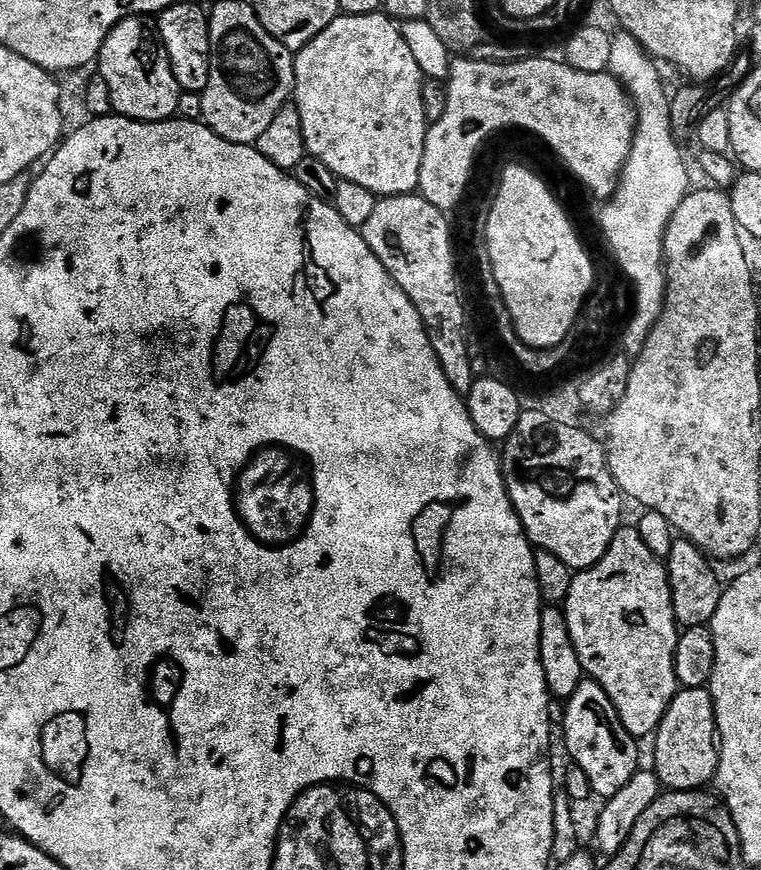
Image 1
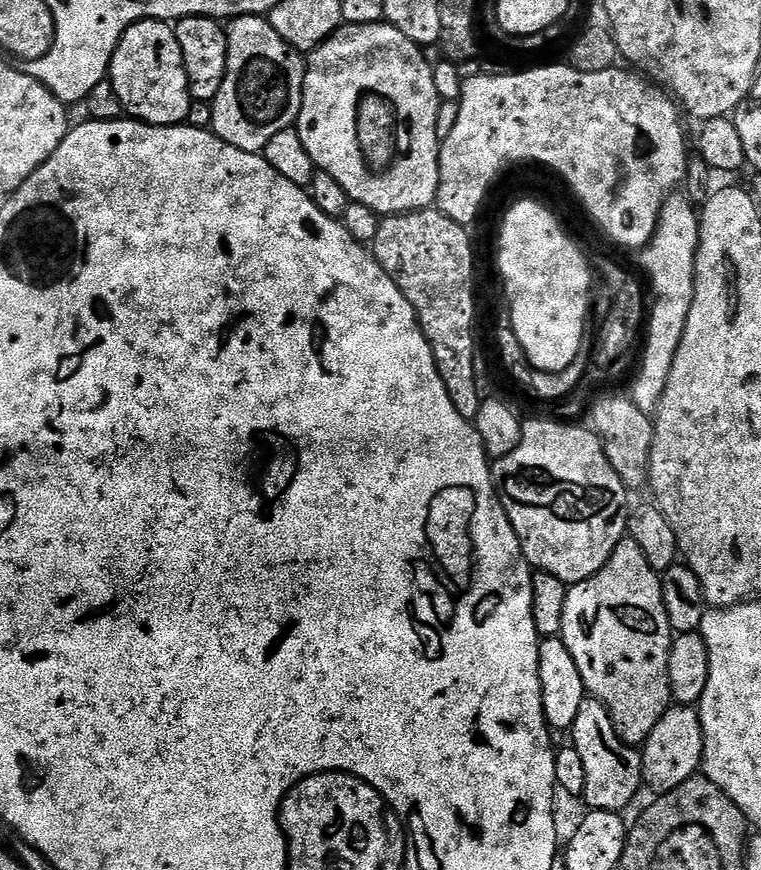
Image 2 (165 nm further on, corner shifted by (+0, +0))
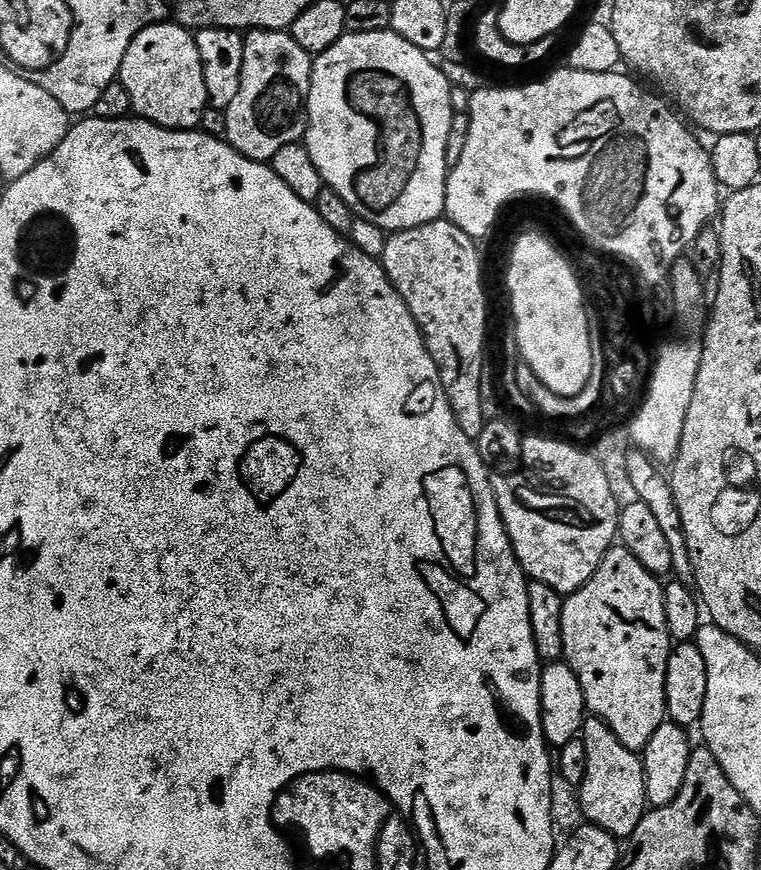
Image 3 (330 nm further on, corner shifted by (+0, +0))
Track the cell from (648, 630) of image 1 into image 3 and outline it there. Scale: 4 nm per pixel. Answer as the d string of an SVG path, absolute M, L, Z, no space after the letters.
M614 546L602 558L598 570L564 601L562 610L562 642L564 660L578 674L584 707L595 719L602 721L626 746L626 750L643 753L654 738L654 730L666 723L666 666L674 641L666 626L664 584L652 576L623 546Z

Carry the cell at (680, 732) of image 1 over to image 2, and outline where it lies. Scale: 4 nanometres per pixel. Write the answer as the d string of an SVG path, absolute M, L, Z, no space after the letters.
M669 706L666 714L658 718L658 726L650 730L650 738L642 745L643 783L647 787L649 784L656 794L674 790L701 771L703 758L704 735L699 711L692 706Z

